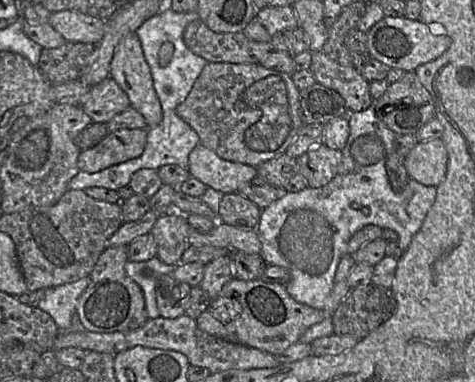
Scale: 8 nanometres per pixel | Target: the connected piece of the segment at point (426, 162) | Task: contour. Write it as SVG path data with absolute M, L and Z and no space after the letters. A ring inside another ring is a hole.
M441 138L417 143L404 157L409 177L423 185L437 187L446 177L448 153Z

